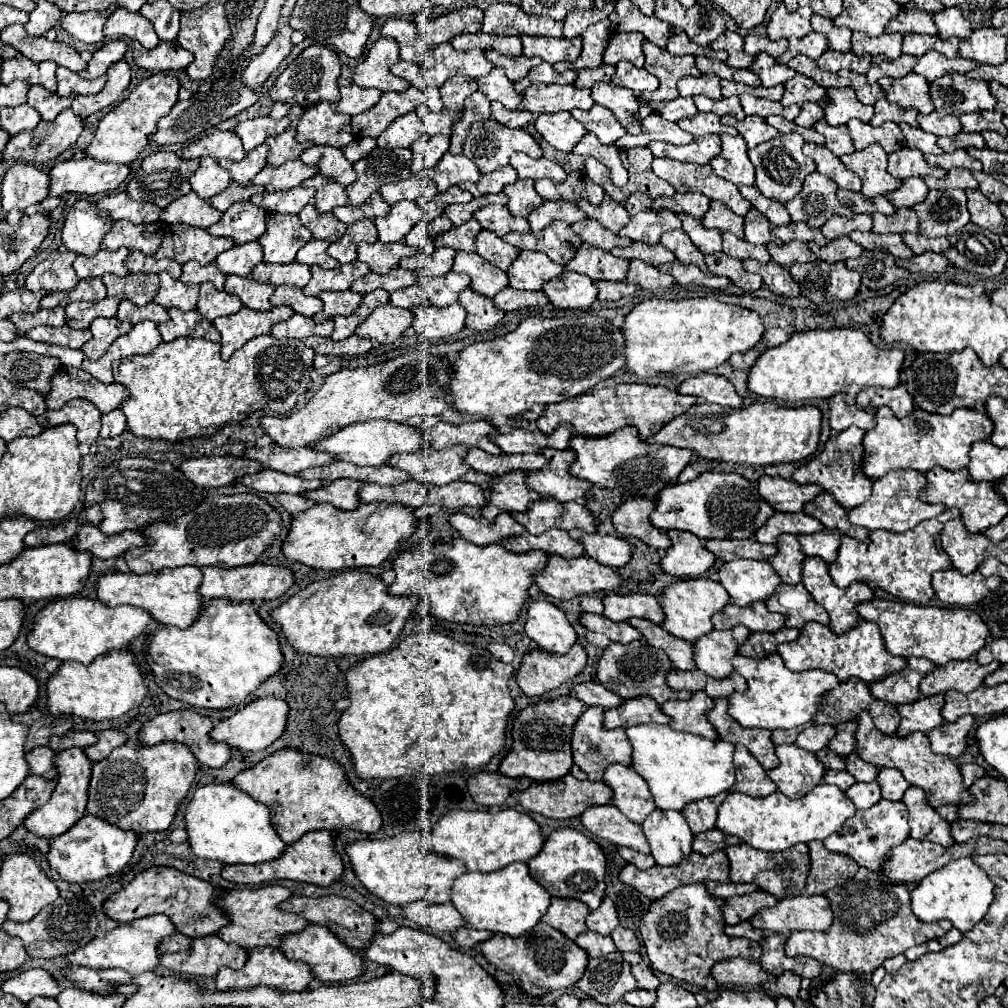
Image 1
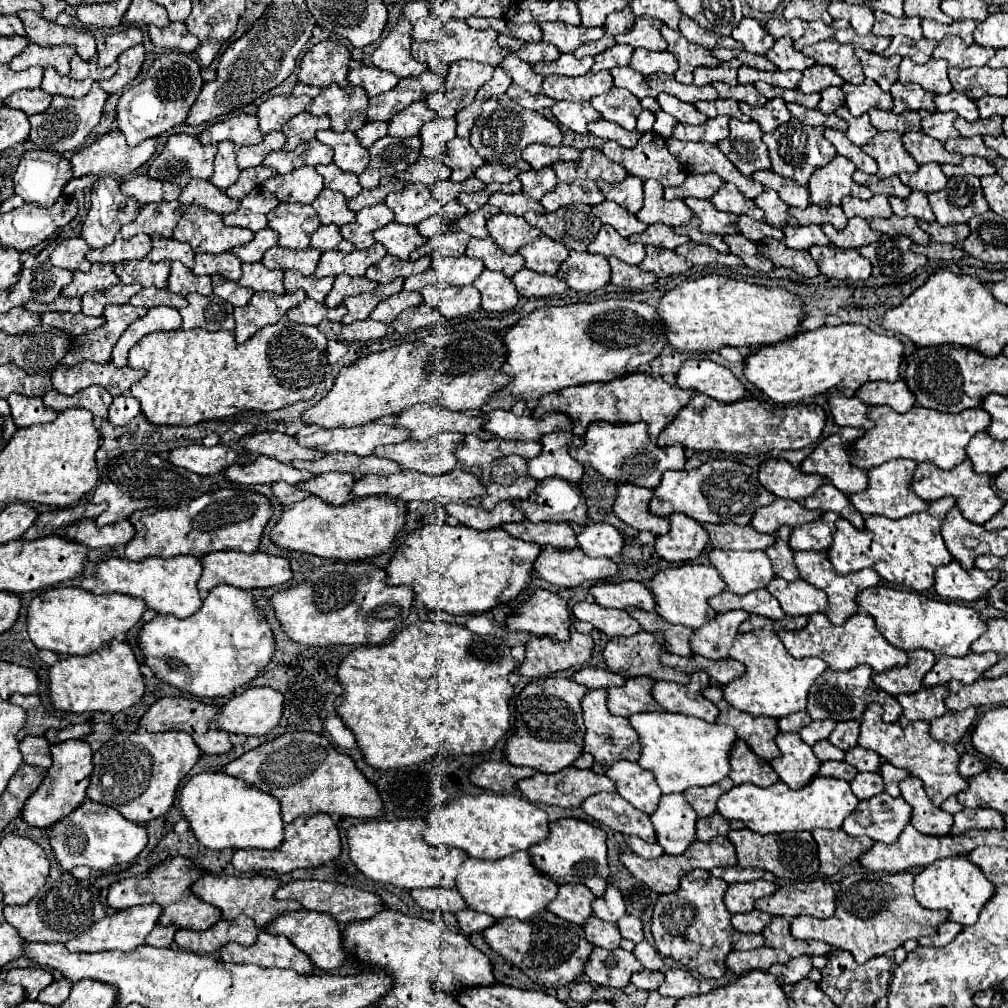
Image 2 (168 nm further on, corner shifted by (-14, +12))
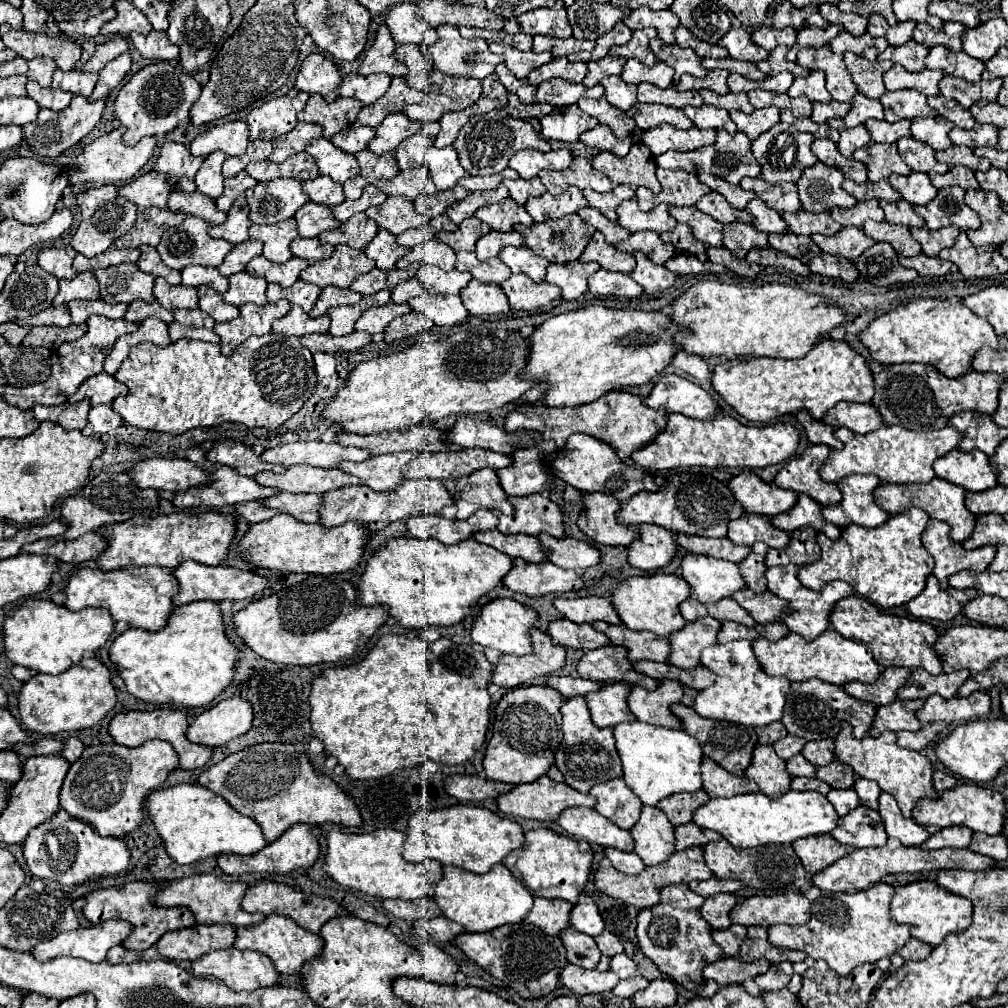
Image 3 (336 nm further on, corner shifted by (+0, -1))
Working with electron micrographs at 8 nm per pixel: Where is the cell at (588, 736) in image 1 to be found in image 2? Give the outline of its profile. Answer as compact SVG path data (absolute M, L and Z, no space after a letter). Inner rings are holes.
M594 689L588 691L582 699L582 711L584 711L584 725L586 725L586 735L584 735L584 751L594 757L592 771L598 775L604 775L610 765L616 761L638 761L640 757L640 745L638 745L638 735L632 731L630 723L626 717L614 717L610 715L606 707L606 689Z

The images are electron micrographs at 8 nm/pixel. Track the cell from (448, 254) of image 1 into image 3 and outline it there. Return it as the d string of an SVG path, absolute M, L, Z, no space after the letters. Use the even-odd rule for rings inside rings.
M428 240L424 244L418 244L410 250L410 254L406 254L404 258L400 258L396 262L396 268L406 268L412 262L426 262L426 264L434 264L442 270L454 270L454 262L456 262L456 252L440 242L440 240Z

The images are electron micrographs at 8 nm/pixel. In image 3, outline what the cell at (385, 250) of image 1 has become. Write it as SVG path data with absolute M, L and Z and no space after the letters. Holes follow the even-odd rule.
M380 230L376 234L376 238L368 244L368 248L364 250L368 258L372 258L376 262L376 268L380 270L392 270L396 260L406 256L410 252L410 248L404 248L396 242L396 236L386 232L386 230Z

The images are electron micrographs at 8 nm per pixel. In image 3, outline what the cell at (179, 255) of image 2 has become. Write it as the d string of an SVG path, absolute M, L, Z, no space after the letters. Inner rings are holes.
M142 246L140 252L142 252L142 254L140 254L140 260L138 260L136 264L138 264L138 268L140 268L142 272L148 272L148 274L152 274L152 276L162 276L162 278L166 278L172 286L180 284L180 272L168 268L168 266L160 260L160 254L156 252L156 248L152 248L152 246Z

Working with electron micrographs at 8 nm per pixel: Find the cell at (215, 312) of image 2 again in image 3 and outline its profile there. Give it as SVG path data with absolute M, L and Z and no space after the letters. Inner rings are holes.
M174 310L174 322L170 324L170 340L178 342L180 338L196 338L204 342L220 342L220 336L214 332L214 320L202 310Z

